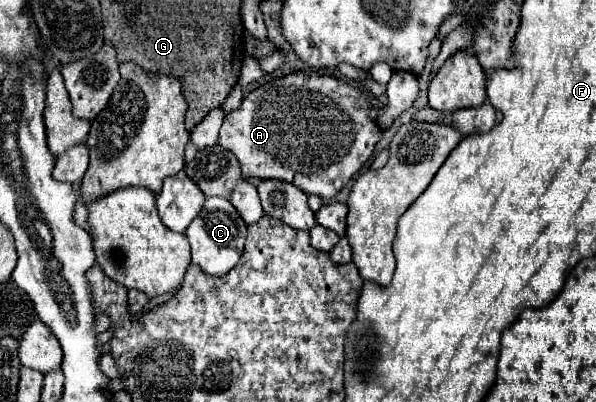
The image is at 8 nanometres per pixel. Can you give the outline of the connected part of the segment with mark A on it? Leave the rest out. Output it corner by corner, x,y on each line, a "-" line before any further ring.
313,69
295,71
251,91
237,111
225,115
217,143
237,157
245,179
259,177
289,181
307,195
319,195
327,201
359,173
381,139
379,125
369,117
371,107
373,103
369,101
369,95
357,85
337,81
333,75
319,75

